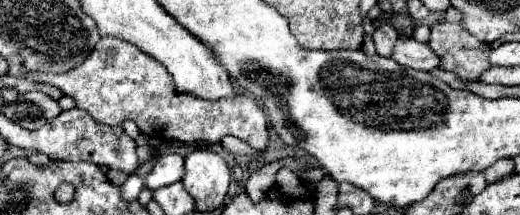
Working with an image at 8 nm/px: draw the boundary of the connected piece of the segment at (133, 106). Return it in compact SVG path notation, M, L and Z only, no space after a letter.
M103 37L97 49L89 55L85 65L61 75L35 73L29 79L59 87L65 95L77 101L77 107L87 111L97 123L121 125L133 119L143 135L165 141L207 141L219 143L225 135L235 135L251 147L265 151L269 147L267 113L251 97L237 97L237 101L205 101L191 95L179 95L167 69L157 59L139 51L121 39Z

